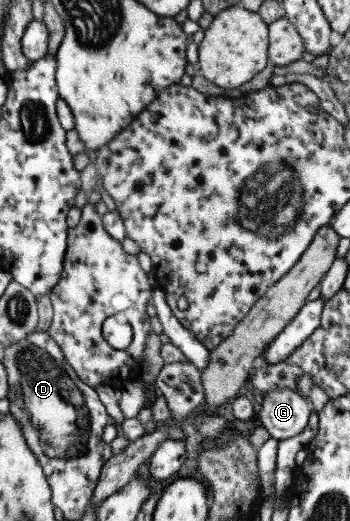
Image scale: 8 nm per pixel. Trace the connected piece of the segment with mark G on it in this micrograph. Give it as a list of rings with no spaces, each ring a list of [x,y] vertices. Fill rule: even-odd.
[[[277,388],[263,394],[262,399],[256,415],[257,424],[266,428],[274,440],[299,435],[313,413],[308,407],[308,400],[296,389]]]

